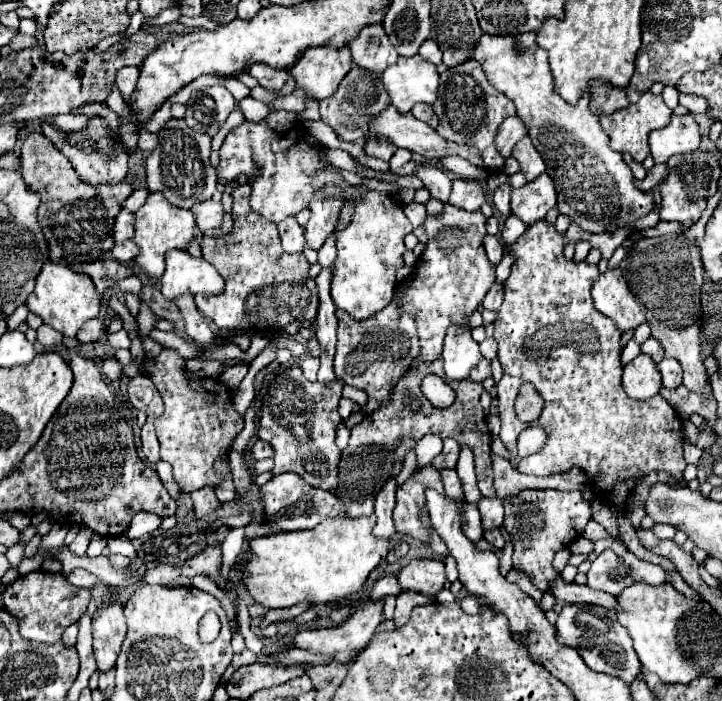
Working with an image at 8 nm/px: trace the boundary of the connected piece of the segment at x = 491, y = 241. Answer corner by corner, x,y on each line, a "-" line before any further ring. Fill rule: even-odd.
486,236
484,238
484,248
486,248
486,254
488,254
488,260
492,264
498,264
504,256
504,248
502,248
502,242
496,238
496,236

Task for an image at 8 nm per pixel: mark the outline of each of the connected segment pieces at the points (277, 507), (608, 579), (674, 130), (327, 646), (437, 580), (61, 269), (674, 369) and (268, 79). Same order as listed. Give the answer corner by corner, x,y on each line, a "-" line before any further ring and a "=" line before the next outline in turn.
284,472
268,480
262,486
262,502
266,508
266,516
274,518
266,524
272,528
280,528
280,530
314,528
316,524
320,524
322,520
330,516
346,516
346,508
340,502
340,498
336,498
336,494
308,486
308,482
304,482
298,474
292,474
292,472
=
604,550
590,566
588,570
588,582
586,586
594,590
608,592
612,596
618,596
626,586
632,584
632,578
628,576
628,570
620,564
618,556
612,550
=
672,116
670,124
650,132
650,152
656,162
666,162
680,152
692,152
700,146
698,124
692,116
=
384,600
378,602
368,602
362,608
358,608
348,622
336,626
336,628
324,628
324,630
300,630
292,636
290,640
290,648
304,648
310,652
322,652
322,654
336,654
336,662
348,662
352,656
358,654
358,648
364,648
370,640
372,634
378,630
378,626
384,622
382,616
382,608
384,608
=
412,560
398,574
398,584
402,590
412,590
428,598
434,598
444,588
444,582
444,562
440,560
=
46,262
44,270
36,278
36,288
28,296
26,306
28,306
30,312
38,314
44,320
44,324
52,326
62,336
74,338
76,332
80,330
80,326
86,320
98,316
98,312
100,312
100,296
98,296
96,288
94,288
94,282
86,274
74,272
64,264
=
664,358
660,364
658,364
658,372
662,374
662,384
664,388
668,390
674,390
682,384
682,370
680,370
680,364
672,358
=
254,64
250,68
250,76
254,76
258,80
260,86
268,88
268,90
280,90
286,80
288,80
288,72
286,70
276,70
276,68
270,68
266,64

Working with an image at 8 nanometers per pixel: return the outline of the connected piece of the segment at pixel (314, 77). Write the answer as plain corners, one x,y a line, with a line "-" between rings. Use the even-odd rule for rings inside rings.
348,46
344,48
312,48
302,54
298,64
290,70
296,86
312,100
324,100
332,96
342,78
352,68
352,56

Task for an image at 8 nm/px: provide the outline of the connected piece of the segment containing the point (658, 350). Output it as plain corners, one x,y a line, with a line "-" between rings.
652,336
642,344
642,352
644,352
644,354
648,354
656,364
664,358
664,350
662,350
660,342
656,342

